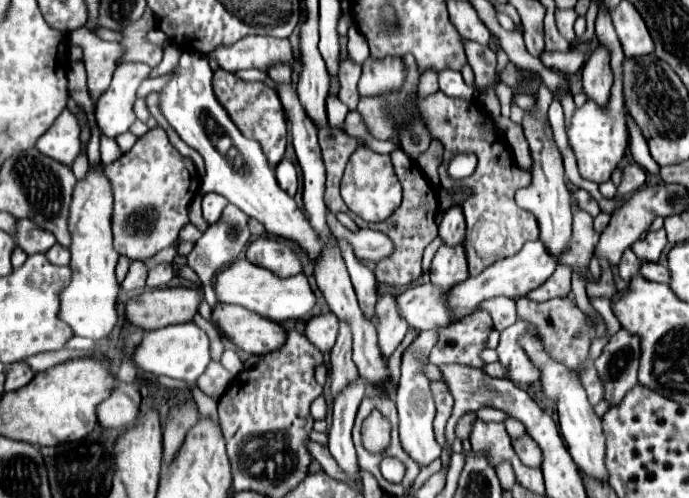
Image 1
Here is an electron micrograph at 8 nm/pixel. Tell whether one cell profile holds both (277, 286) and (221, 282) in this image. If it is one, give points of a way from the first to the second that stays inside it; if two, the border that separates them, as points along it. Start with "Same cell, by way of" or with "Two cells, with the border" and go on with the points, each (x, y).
Same cell, by way of (255, 287)

